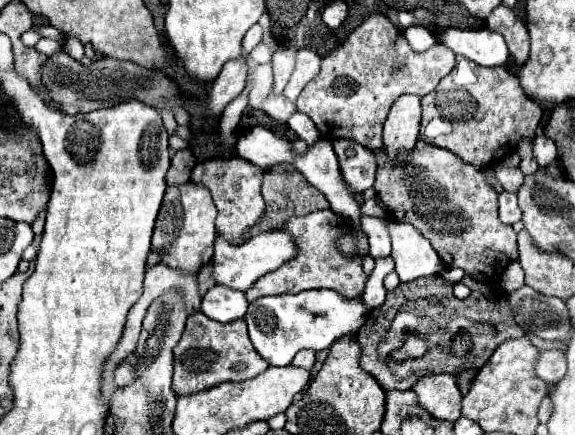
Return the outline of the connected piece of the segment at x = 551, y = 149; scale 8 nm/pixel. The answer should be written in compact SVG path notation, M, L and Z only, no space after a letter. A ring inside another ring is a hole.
M535 136L533 138L533 156L541 166L551 164L557 158L557 148L553 140L547 136Z

